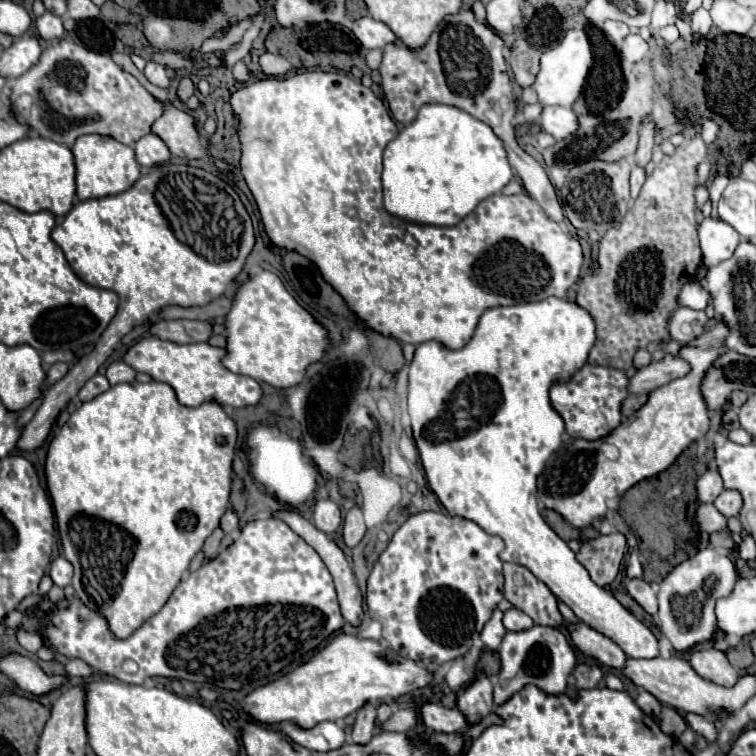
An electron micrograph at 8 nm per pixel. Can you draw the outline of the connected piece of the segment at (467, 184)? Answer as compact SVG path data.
M426 104L416 120L384 148L384 208L402 220L428 226L454 226L482 200L498 194L514 176L502 140L468 112Z

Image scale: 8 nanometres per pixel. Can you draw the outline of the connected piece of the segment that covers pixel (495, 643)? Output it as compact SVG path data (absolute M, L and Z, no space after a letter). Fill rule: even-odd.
M496 608L492 618L486 622L480 638L482 638L482 642L486 644L488 650L496 650L500 646L500 640L504 638L504 634L506 634L506 628L502 624L502 610Z

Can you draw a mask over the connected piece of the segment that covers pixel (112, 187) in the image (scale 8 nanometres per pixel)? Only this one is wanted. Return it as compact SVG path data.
M88 134L88 136L76 138L76 144L70 150L74 154L74 164L76 164L76 196L78 196L78 200L120 194L120 192L128 190L140 178L140 168L134 158L134 150L118 140L112 140L108 136Z

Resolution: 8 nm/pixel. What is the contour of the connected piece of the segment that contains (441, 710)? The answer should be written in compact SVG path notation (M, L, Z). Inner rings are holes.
M424 702L420 706L420 720L424 726L436 730L436 732L462 732L470 738L478 738L484 728L490 724L502 724L502 720L496 714L486 716L476 726L466 726L464 716L456 708L444 708L440 702Z

